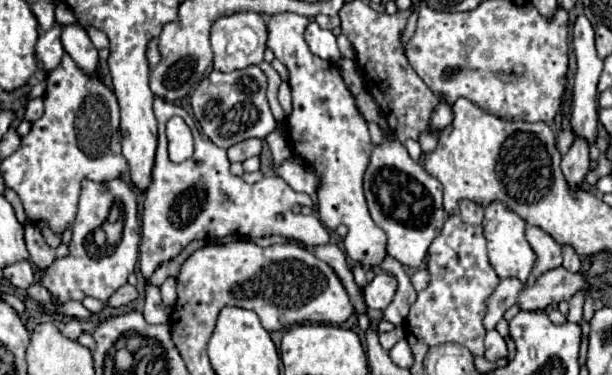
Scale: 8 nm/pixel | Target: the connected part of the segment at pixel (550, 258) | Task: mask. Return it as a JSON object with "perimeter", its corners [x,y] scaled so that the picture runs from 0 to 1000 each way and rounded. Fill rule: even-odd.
{"perimeter":[[[861,603],[861,640],[868,651],[868,661],[874,667],[877,677],[877,699],[874,699],[874,715],[871,715],[871,731],[868,741],[858,752],[858,763],[868,763],[874,757],[877,736],[884,736],[887,725],[900,720],[900,715],[910,715],[917,709],[920,699],[920,683],[917,683],[917,656],[894,624],[887,619],[884,608],[877,603]]]}

